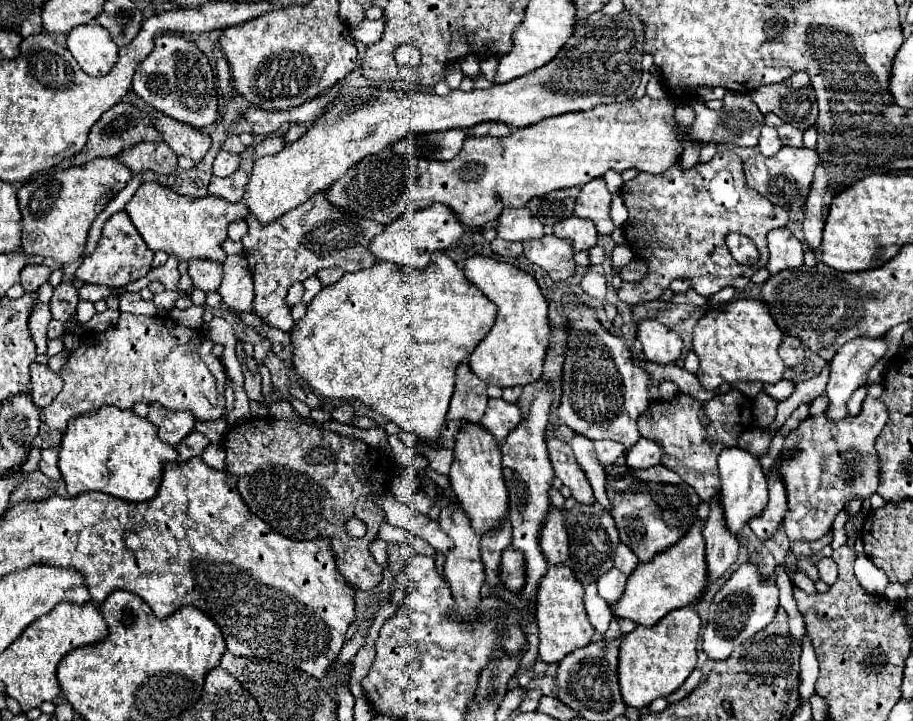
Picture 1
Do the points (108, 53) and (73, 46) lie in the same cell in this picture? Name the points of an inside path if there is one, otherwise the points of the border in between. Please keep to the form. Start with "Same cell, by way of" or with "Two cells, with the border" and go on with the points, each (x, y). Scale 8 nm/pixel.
Same cell, by way of (92, 53)

